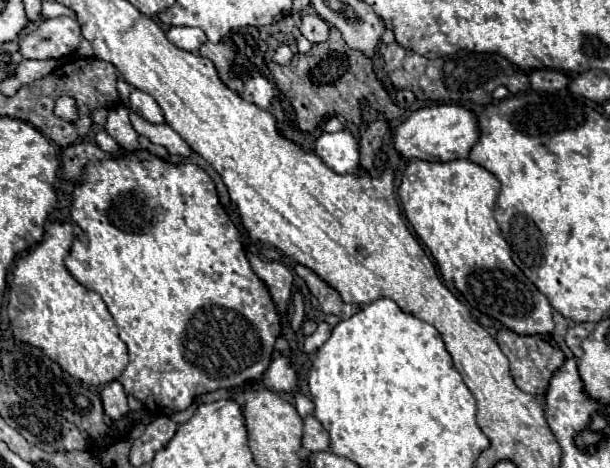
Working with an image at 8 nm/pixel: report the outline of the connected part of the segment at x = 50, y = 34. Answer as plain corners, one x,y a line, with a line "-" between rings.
71,17
41,21
31,33
21,35
19,51
27,59
59,59
75,53
83,35
79,23

